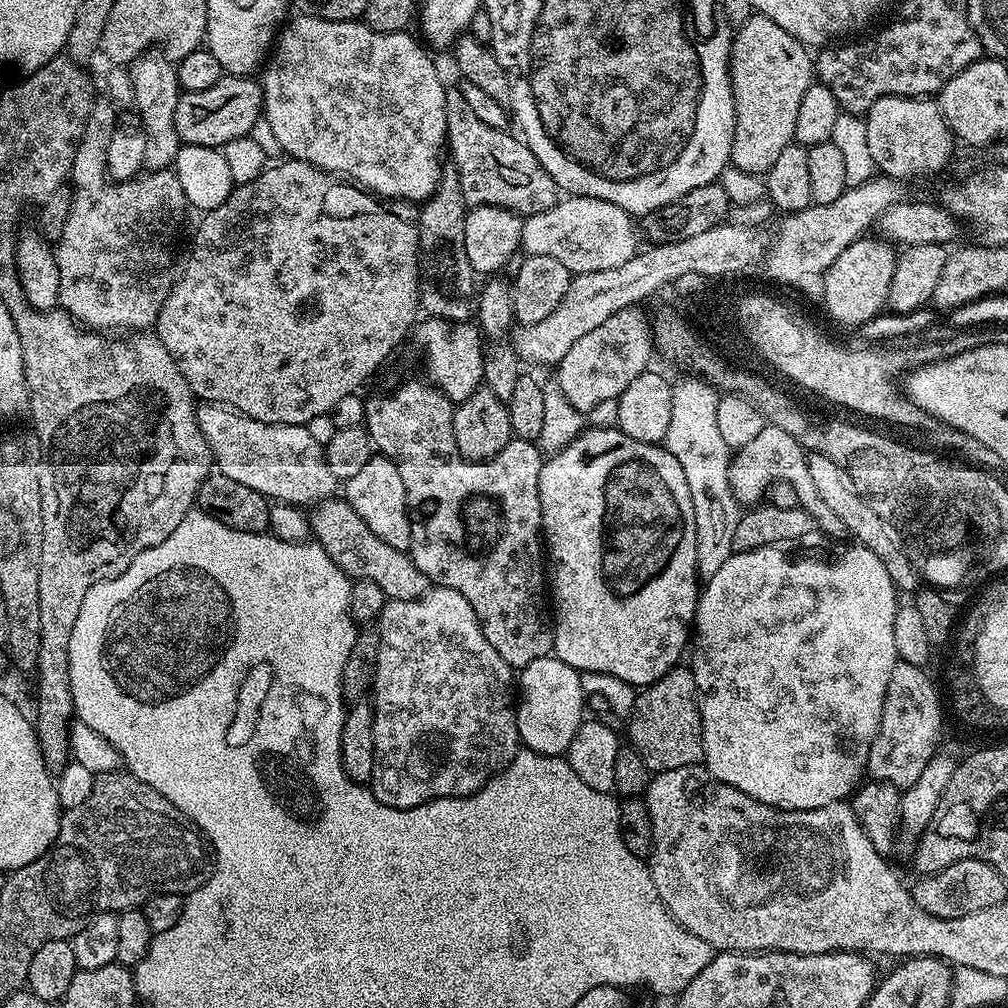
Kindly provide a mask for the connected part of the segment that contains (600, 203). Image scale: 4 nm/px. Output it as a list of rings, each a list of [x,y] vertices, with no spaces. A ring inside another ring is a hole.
[[[569,195],[559,199],[554,207],[524,220],[521,249],[527,256],[558,258],[572,275],[614,269],[639,251],[640,236],[634,224],[633,217],[612,202]]]

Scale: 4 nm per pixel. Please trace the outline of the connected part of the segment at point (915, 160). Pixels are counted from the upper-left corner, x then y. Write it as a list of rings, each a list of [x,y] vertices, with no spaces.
[[[923,96],[878,98],[863,119],[867,145],[877,173],[909,182],[915,176],[932,176],[942,171],[952,156],[954,137],[935,99]]]

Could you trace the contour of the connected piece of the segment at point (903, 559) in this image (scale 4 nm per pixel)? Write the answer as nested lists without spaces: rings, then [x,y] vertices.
[[[812,452],[808,456],[808,469],[810,479],[814,481],[814,486],[818,490],[818,498],[822,498],[822,502],[826,502],[826,507],[842,522],[845,533],[849,537],[852,535],[856,539],[853,541],[859,547],[870,550],[870,554],[875,554],[878,562],[886,566],[886,574],[890,574],[890,582],[894,582],[897,593],[915,593],[921,587],[922,577],[908,556],[904,539],[898,534],[898,530],[894,530],[894,526],[878,518],[874,510],[870,510],[862,494],[858,494],[858,486],[854,486],[850,474],[846,474],[846,470],[838,466],[838,462],[830,462],[830,458],[826,458],[826,454],[821,452]]]

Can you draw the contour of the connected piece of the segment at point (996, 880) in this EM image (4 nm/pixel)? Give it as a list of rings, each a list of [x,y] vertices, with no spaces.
[[[955,860],[940,872],[924,874],[919,879],[910,888],[914,902],[926,910],[926,914],[938,918],[962,918],[962,914],[974,914],[974,910],[998,906],[1006,898],[1006,886],[998,870],[981,860]]]

